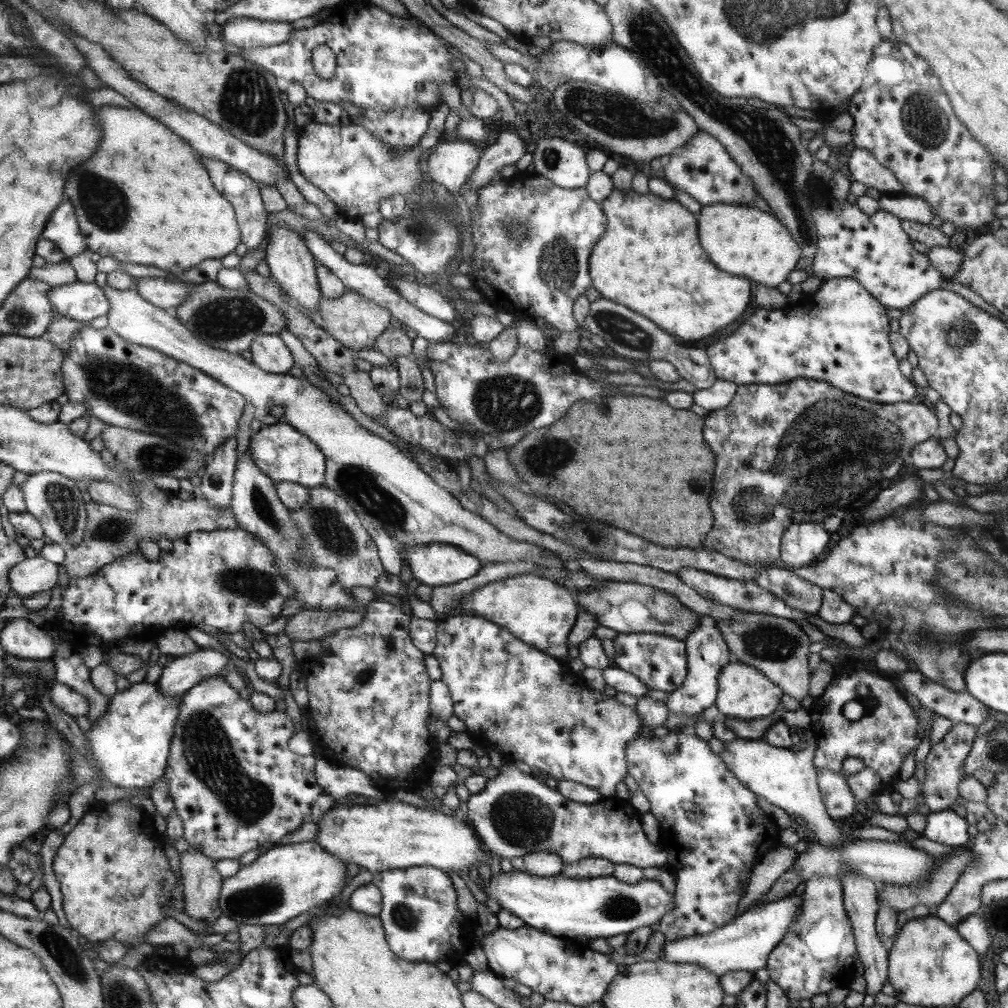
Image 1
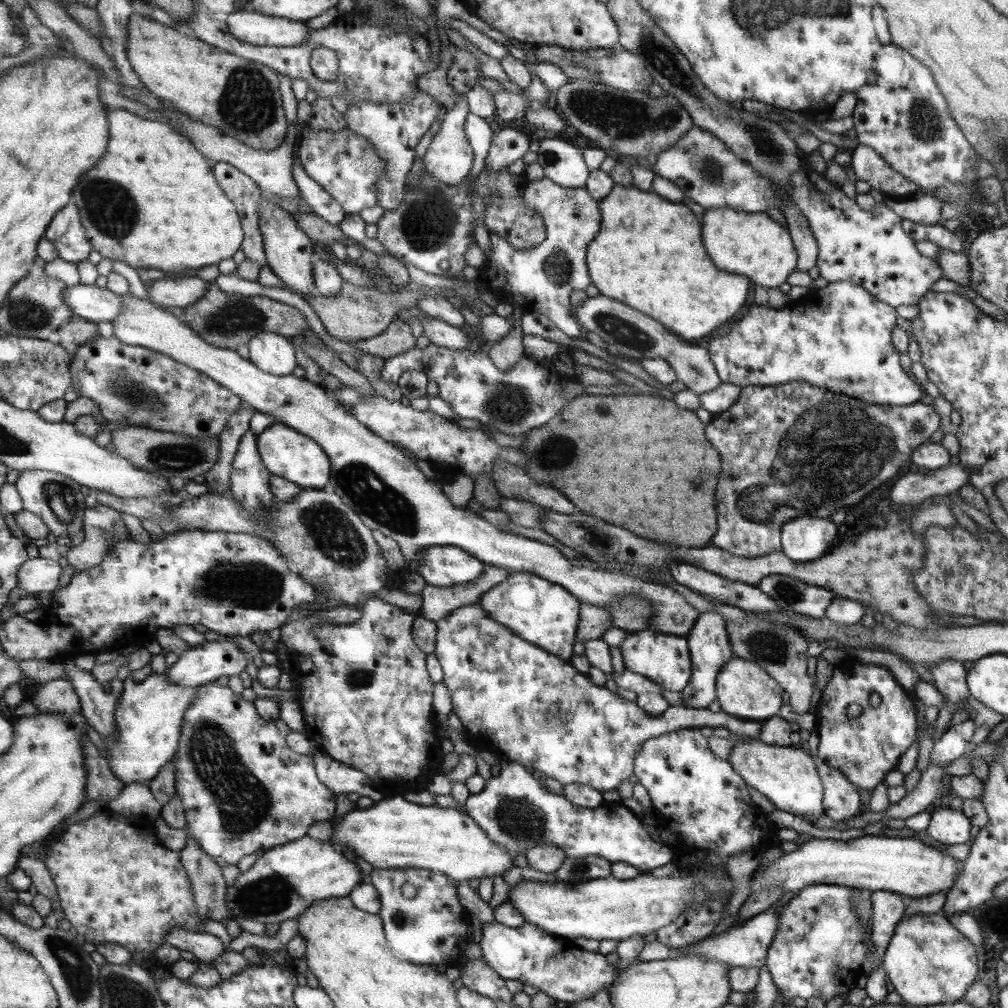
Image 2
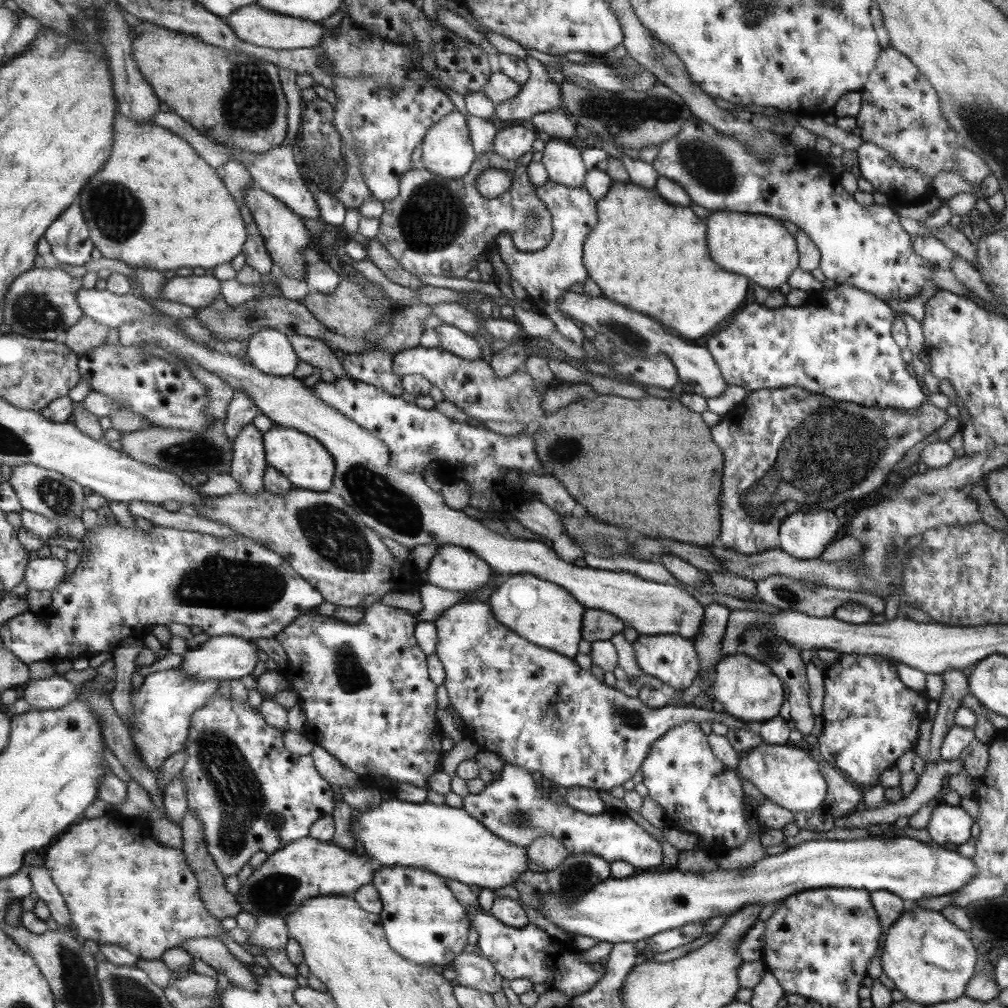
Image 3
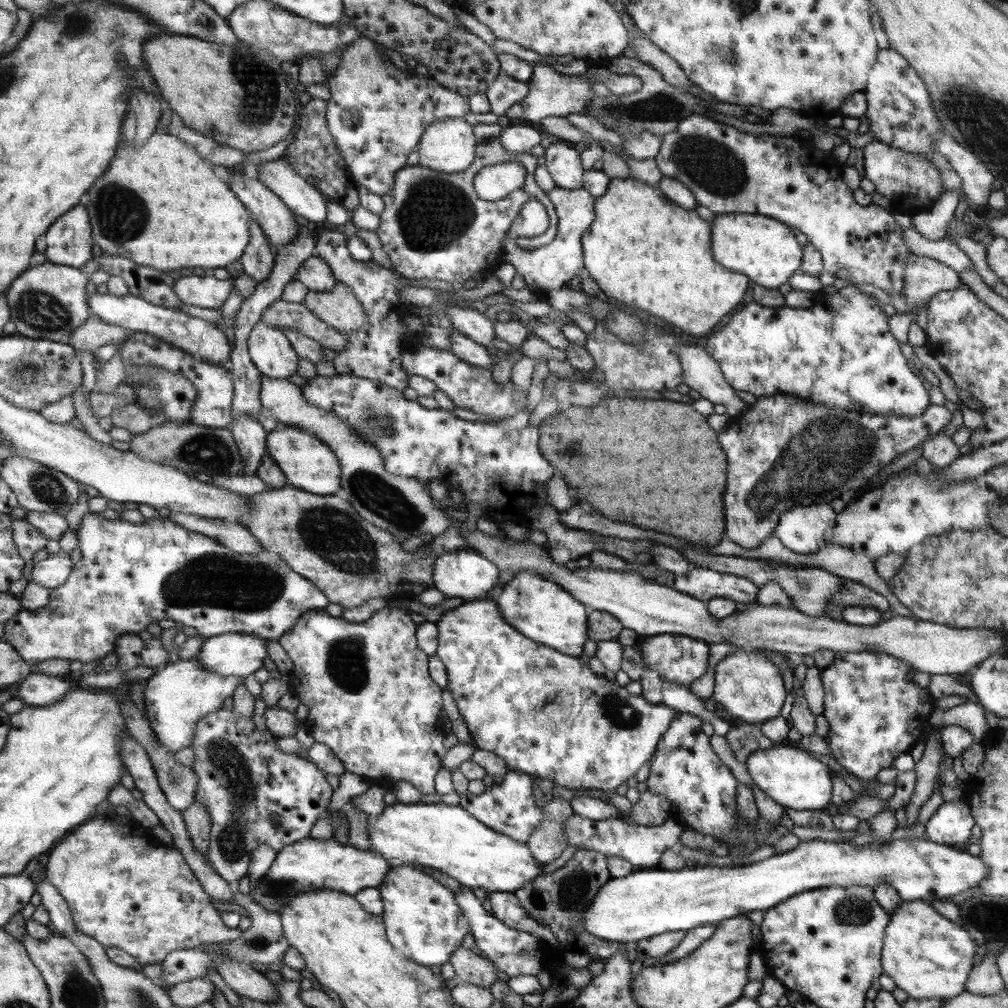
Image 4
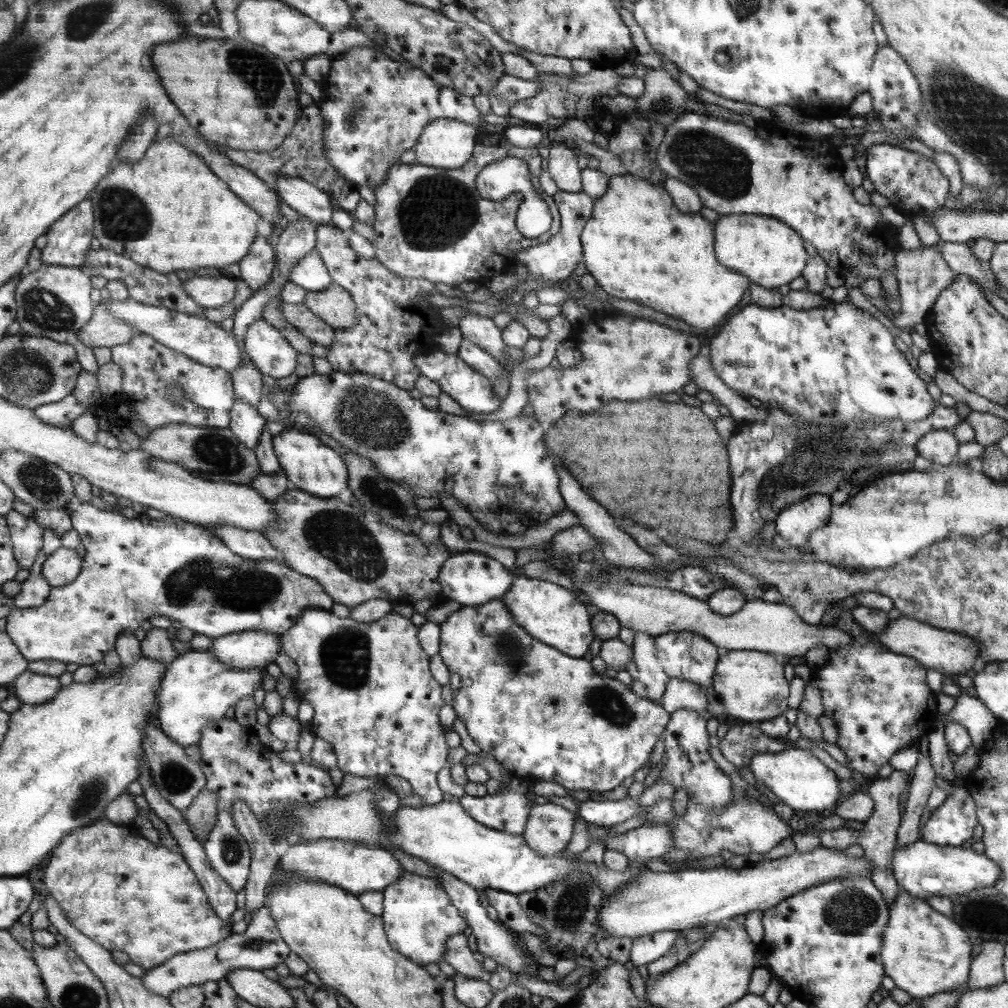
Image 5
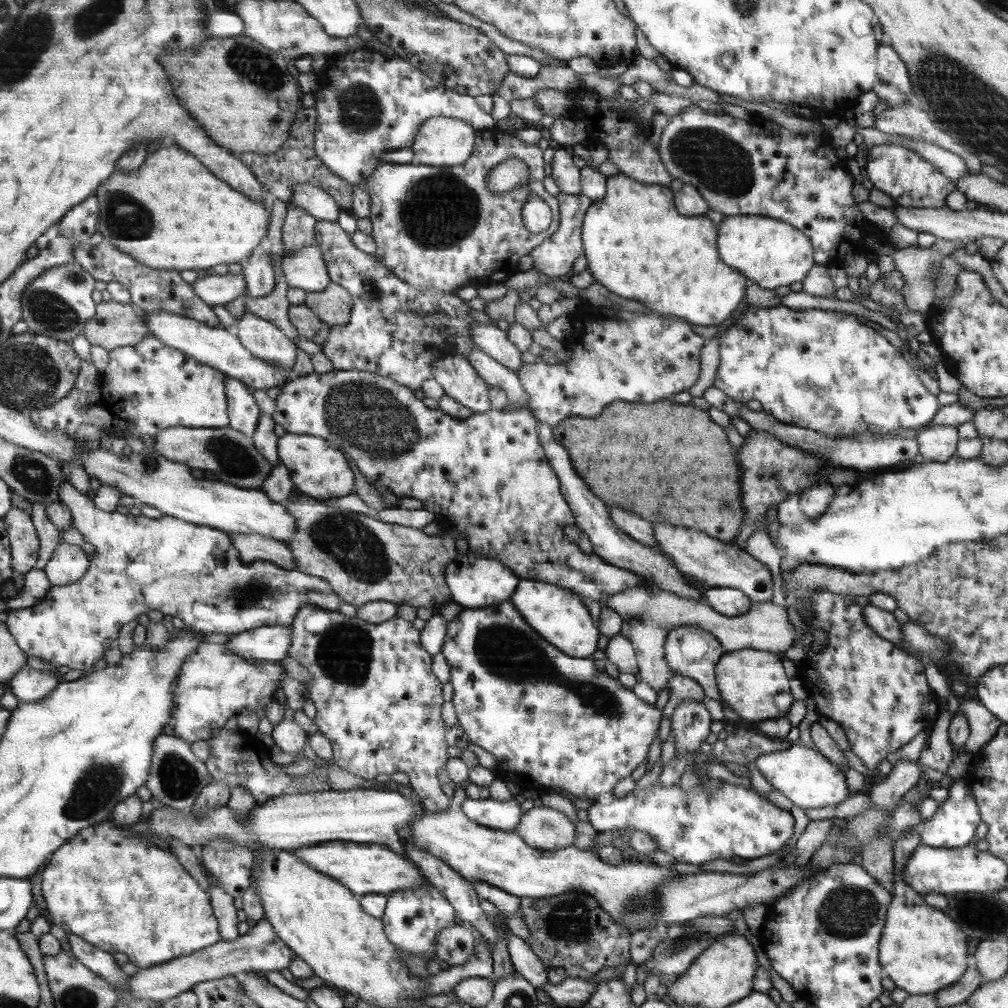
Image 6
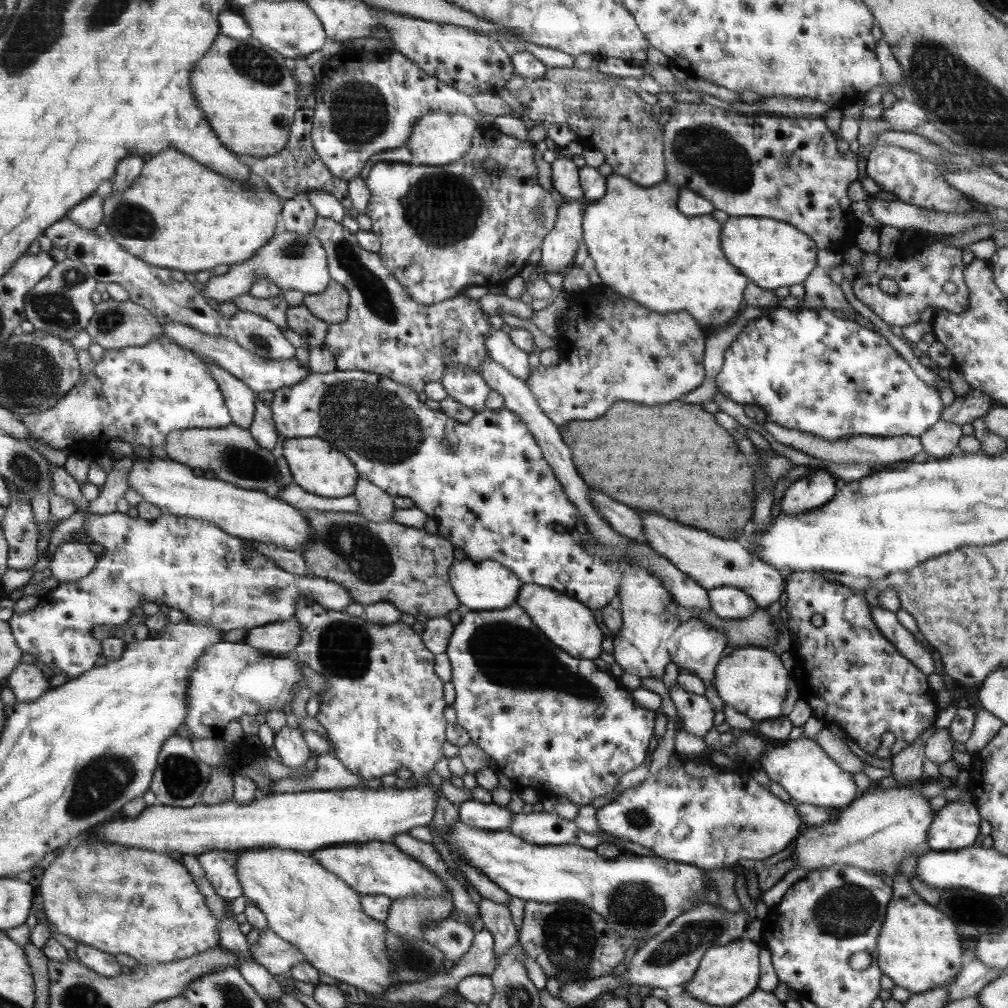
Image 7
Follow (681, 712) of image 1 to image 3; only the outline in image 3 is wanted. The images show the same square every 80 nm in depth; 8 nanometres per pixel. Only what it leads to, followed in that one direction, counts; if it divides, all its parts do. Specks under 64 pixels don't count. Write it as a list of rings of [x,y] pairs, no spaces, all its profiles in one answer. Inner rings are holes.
[[[711,603],[703,608],[703,628],[699,636],[691,640],[696,644],[698,656],[700,656],[701,670],[698,677],[707,677],[712,673],[713,665],[717,665],[725,656],[721,652],[720,639],[725,632],[729,609],[725,605]]]

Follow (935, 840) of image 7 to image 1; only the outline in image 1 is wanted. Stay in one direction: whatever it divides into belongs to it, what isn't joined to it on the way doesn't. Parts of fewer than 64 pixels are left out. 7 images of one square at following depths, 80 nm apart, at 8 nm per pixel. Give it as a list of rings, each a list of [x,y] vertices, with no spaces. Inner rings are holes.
[[[939,810],[926,815],[926,825],[921,834],[945,846],[963,847],[971,841],[967,826],[967,820],[959,817],[954,810]]]

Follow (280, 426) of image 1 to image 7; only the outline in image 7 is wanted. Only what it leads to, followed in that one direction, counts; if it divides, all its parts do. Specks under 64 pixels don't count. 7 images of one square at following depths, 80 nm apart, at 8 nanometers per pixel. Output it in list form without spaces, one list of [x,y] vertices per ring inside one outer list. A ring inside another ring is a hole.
[[[322,438],[284,439],[278,453],[286,460],[290,480],[309,494],[323,498],[339,498],[351,495],[355,488],[355,481],[359,475],[354,463],[342,451],[337,451]]]

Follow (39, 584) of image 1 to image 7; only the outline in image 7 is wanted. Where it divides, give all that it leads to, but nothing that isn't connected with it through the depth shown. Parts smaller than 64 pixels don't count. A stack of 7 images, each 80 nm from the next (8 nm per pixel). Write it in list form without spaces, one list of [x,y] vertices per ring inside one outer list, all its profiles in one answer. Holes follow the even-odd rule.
[[[68,539],[56,547],[49,567],[58,584],[65,586],[66,583],[88,577],[96,568],[98,558],[98,554],[89,550],[88,543]]]

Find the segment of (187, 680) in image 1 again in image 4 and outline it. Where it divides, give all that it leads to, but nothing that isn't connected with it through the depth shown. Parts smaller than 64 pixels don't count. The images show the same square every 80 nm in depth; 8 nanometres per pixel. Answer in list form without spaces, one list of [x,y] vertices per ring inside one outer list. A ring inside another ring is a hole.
[[[223,633],[202,642],[197,661],[203,671],[219,677],[245,678],[263,666],[265,641],[253,634]]]

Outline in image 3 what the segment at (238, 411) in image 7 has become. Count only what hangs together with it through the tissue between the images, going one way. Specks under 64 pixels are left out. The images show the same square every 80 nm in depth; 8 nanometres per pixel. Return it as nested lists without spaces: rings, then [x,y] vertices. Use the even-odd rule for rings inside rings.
[[[248,424],[232,441],[231,469],[228,475],[240,486],[243,494],[257,494],[264,490],[264,458],[263,433]]]

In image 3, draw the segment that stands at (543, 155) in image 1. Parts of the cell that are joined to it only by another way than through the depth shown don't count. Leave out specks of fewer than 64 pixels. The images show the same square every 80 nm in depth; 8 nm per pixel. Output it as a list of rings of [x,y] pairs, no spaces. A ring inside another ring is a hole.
[[[550,138],[546,141],[540,160],[550,182],[566,187],[581,187],[584,184],[583,176],[587,171],[583,168],[579,150],[565,144],[565,140]]]

